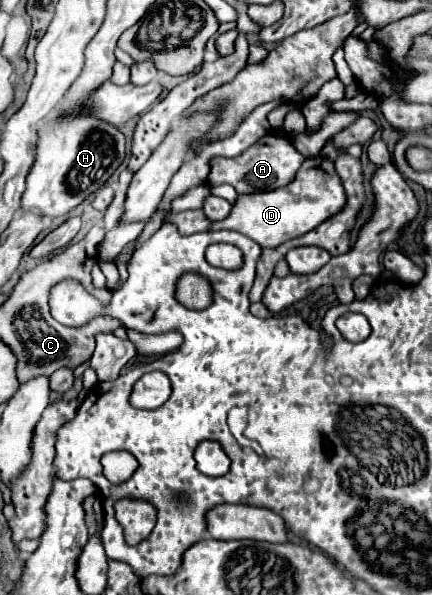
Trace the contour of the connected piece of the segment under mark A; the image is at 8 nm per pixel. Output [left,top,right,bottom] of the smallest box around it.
[208,130,306,194]

